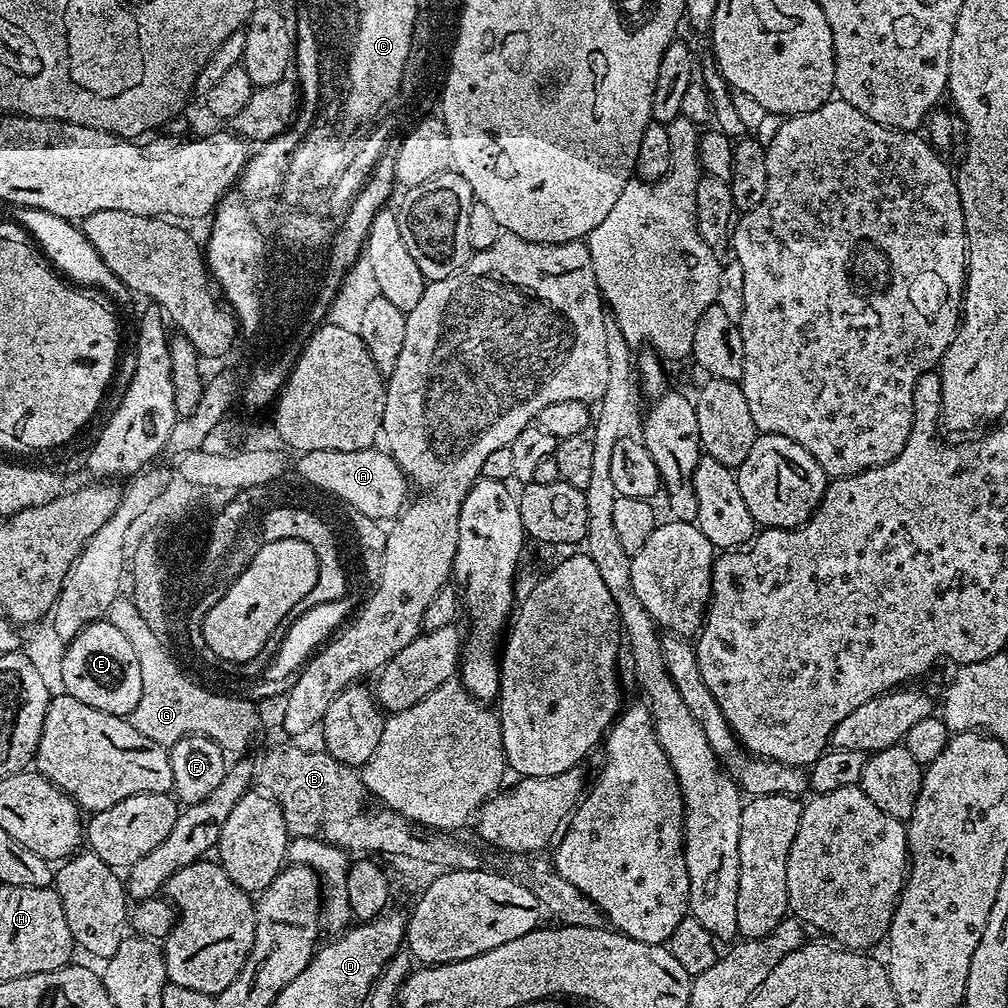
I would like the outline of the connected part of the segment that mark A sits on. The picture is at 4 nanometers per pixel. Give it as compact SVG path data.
M373 446L362 450L310 450L309 452L301 452L295 457L297 459L296 472L304 479L305 485L319 488L329 497L335 498L337 496L342 503L349 504L346 506L351 511L366 514L369 518L379 522L388 522L399 517L400 513L404 511L406 507L404 495L407 494L408 488L410 492L410 484L404 471L397 466L396 459L389 456L387 451L380 449L379 452L378 449L379 447Z

